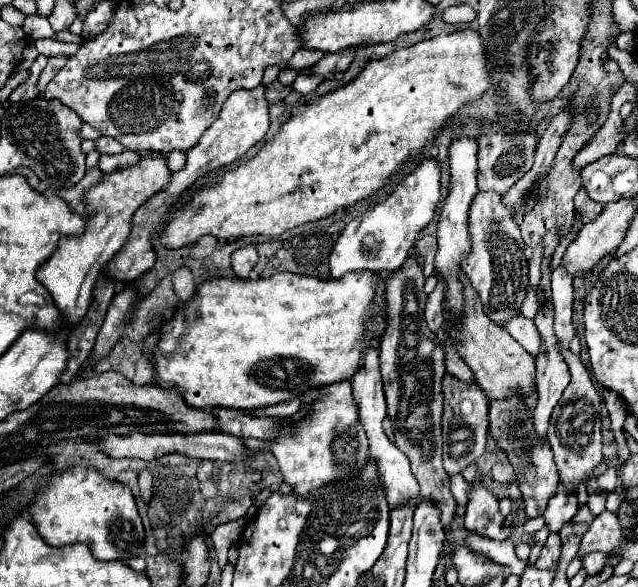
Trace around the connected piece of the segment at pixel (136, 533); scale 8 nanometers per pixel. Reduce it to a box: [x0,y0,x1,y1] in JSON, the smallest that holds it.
[28,466,144,562]

